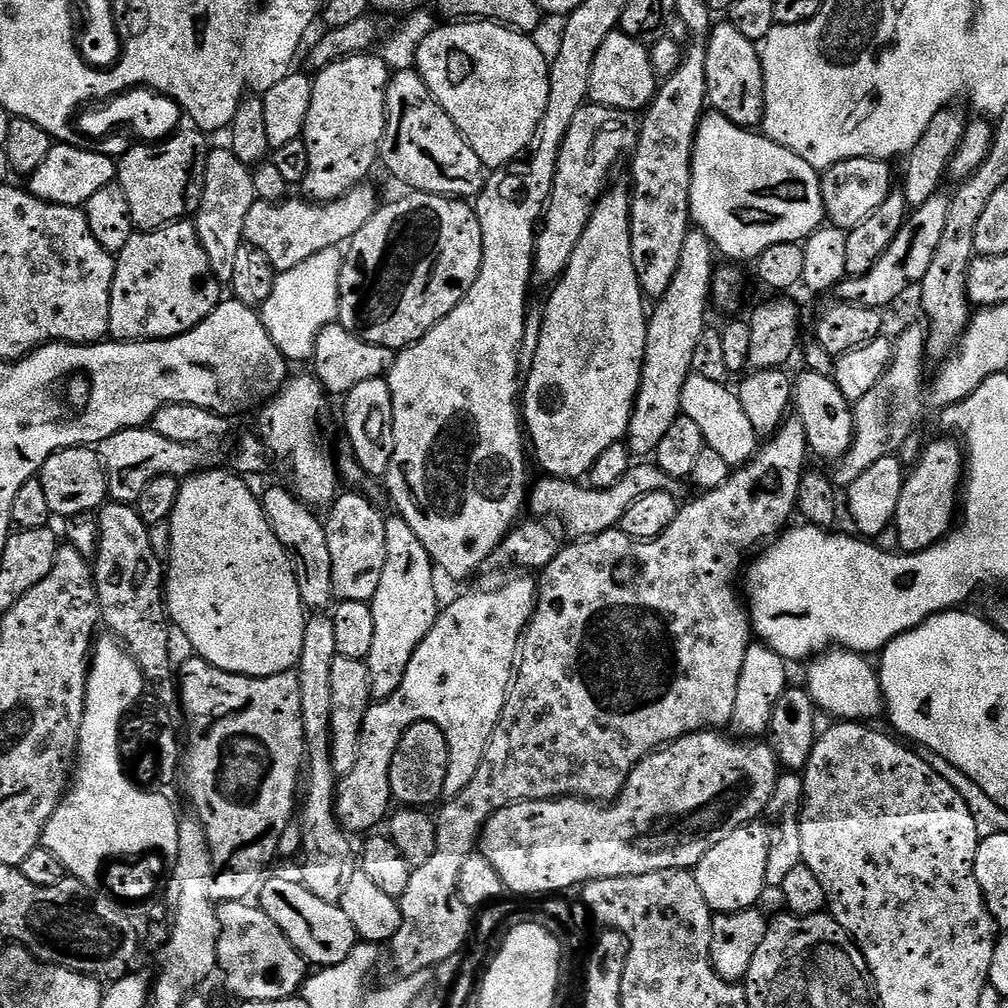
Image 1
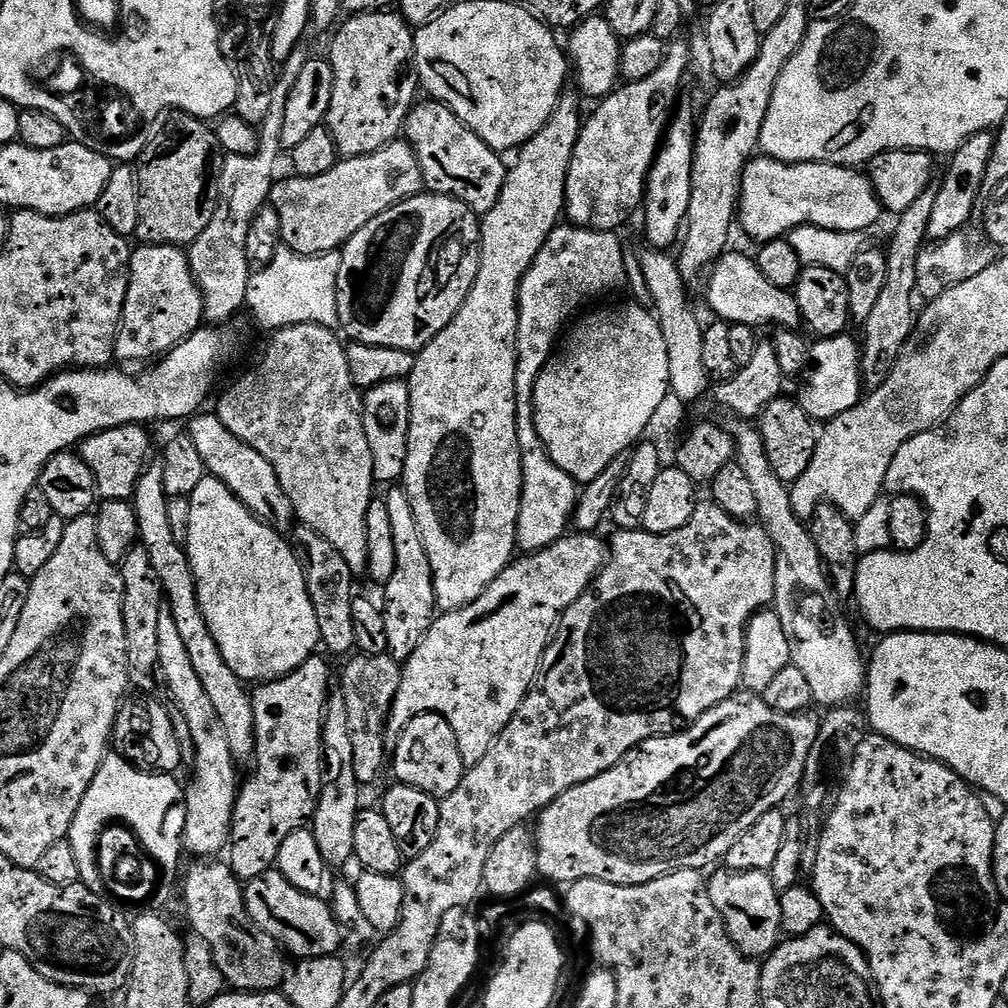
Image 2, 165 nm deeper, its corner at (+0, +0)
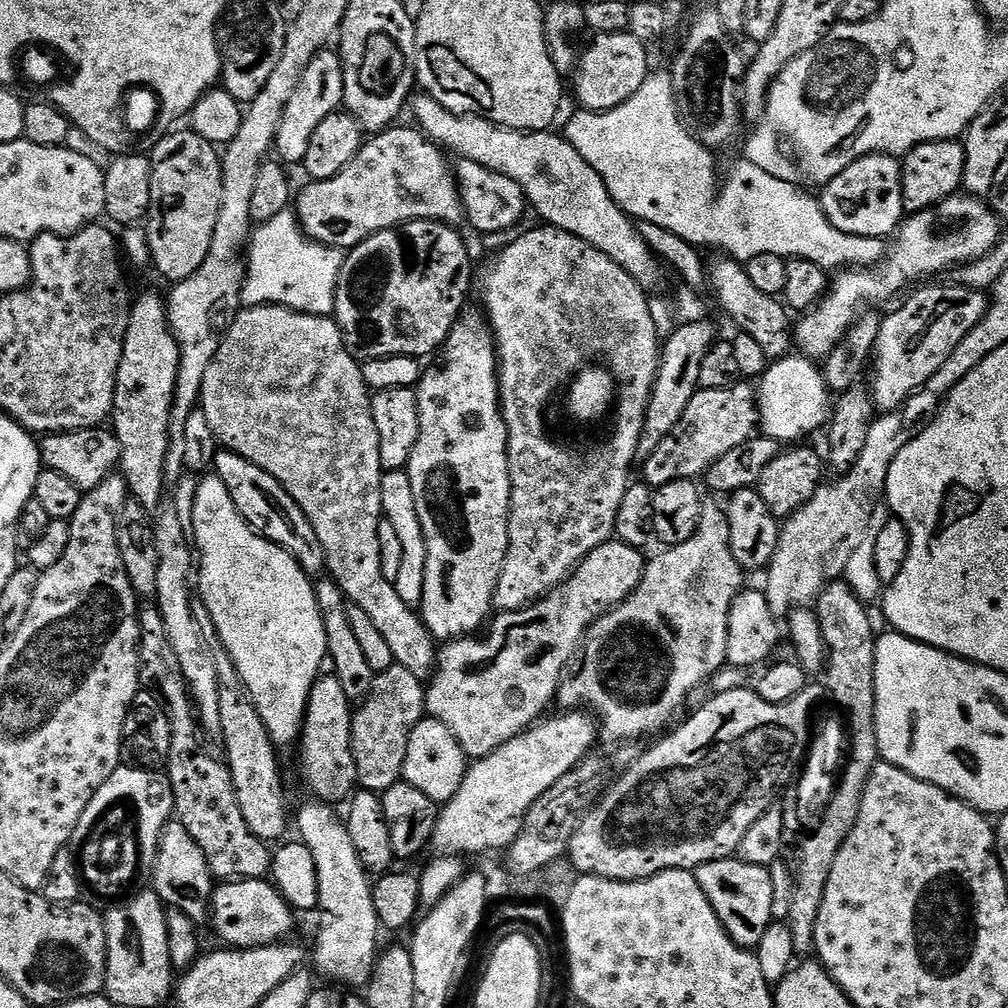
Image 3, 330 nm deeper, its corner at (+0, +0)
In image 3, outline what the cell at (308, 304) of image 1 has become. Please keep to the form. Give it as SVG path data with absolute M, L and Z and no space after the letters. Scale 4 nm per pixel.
M287 210L277 217L264 221L253 231L250 247L246 252L246 275L244 289L240 291L240 302L244 308L279 306L305 312L307 316L331 317L336 310L336 283L344 265L345 253L338 248L327 248L312 240L300 227L295 211Z

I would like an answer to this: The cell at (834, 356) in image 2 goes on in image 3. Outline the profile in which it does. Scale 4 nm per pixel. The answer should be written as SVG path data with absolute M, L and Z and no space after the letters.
M789 354L773 361L762 374L757 387L757 408L761 433L781 444L792 444L818 428L823 429L832 413L832 391L823 371L811 358Z

